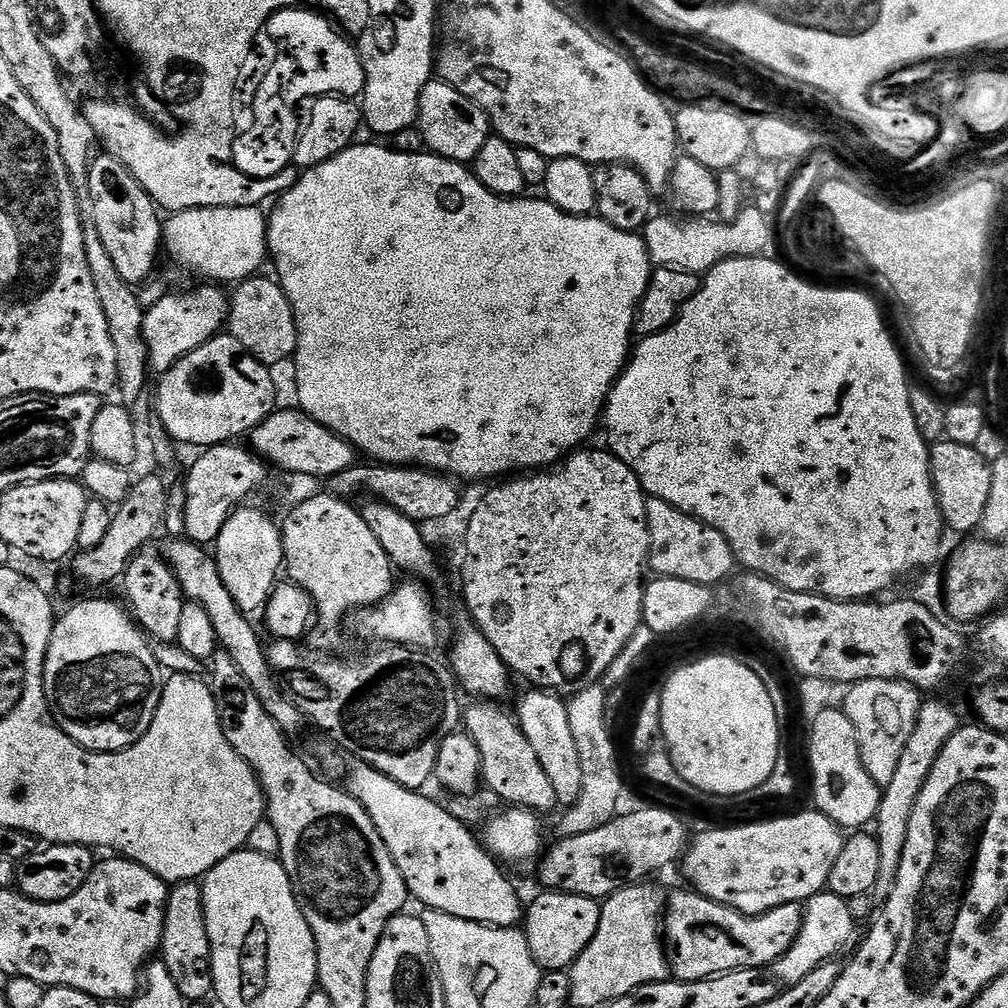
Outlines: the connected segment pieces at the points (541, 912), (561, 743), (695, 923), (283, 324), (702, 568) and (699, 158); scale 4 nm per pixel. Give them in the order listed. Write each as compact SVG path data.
M544 890L539 894L541 896L532 905L527 905L522 921L522 931L528 940L530 954L545 973L571 969L572 963L579 958L582 950L586 950L586 946L590 946L598 930L601 901L565 892Z
M528 690L528 693L516 704L514 715L520 725L526 742L534 746L550 786L554 786L557 805L575 806L582 794L582 761L578 758L578 746L574 746L574 733L570 730L568 705L559 695L543 690Z
M695 890L688 892L676 892L668 900L667 906L662 912L662 943L668 967L675 979L683 980L685 984L698 982L699 980L711 980L714 976L720 976L724 972L733 972L739 968L771 969L778 958L794 946L798 934L802 930L804 921L804 904L783 904L769 912L763 912L760 916L743 916L738 910L727 908L713 900L707 900Z
M257 274L247 280L239 281L235 285L234 291L230 296L230 307L226 321L226 328L230 335L238 338L238 342L242 342L244 350L265 366L280 364L287 356L289 359L296 350L296 315L292 313L292 303L288 301L284 289L275 279L267 280L264 274Z
M648 500L648 529L648 562L651 571L656 571L657 577L716 586L719 580L724 580L731 574L734 557L724 535L698 518L670 506L665 500Z
M708 102L699 104L689 104L687 106L677 107L675 109L674 119L676 121L676 142L679 151L685 156L694 158L694 162L702 162L702 166L709 168L711 172L717 174L735 169L736 164L744 160L744 155L749 155L752 147L752 124L749 123L741 113L737 112L731 106L713 106Z

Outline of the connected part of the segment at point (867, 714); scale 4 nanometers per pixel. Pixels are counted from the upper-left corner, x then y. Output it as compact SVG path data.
M859 680L857 684L851 685L847 692L848 697L844 704L842 703L842 711L850 718L850 722L854 722L854 734L858 734L862 762L876 784L889 784L894 778L894 769L902 759L902 750L906 750L906 742L910 742L910 734L914 734L922 703L921 693L902 680Z

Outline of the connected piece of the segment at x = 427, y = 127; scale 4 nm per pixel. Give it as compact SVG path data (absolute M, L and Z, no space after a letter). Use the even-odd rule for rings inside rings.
M430 82L420 95L418 131L424 137L429 153L468 166L475 161L484 143L490 139L490 121L482 108L458 90L454 90L454 86Z

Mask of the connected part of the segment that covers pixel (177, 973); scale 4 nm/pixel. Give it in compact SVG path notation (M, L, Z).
M199 883L177 884L169 891L159 955L163 959L166 970L170 970L170 978L174 978L185 1001L204 1000L207 996L213 995L212 947L206 930L204 898Z

